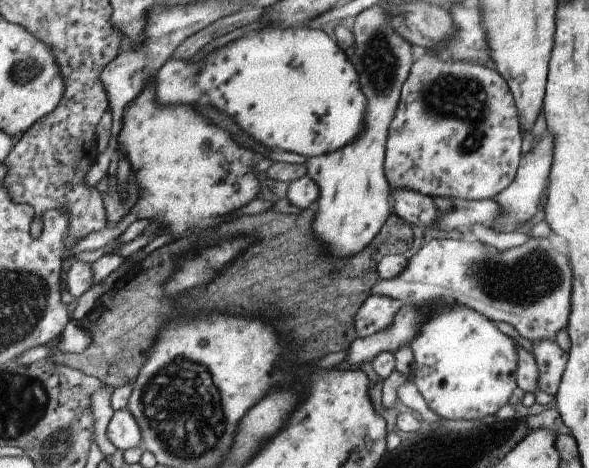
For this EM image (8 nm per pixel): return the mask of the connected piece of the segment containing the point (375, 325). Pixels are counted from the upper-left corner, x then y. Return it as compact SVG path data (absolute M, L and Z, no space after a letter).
M369 294L358 303L354 323L358 338L365 338L391 326L397 311L404 305L397 299Z

